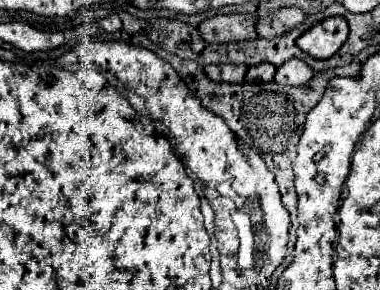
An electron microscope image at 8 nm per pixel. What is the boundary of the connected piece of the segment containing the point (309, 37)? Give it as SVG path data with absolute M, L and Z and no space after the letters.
M328 17L296 39L298 49L314 59L330 59L346 41L348 23L344 17Z

